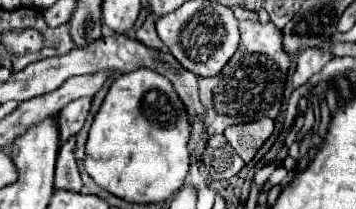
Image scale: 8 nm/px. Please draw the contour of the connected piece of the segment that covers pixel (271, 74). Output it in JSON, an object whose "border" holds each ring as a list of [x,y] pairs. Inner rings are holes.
{"border":[[[240,21],[240,47],[226,67],[214,77],[198,77],[200,103],[204,107],[206,131],[224,133],[230,125],[242,125],[280,113],[290,57],[282,47],[282,31],[274,23]]]}

